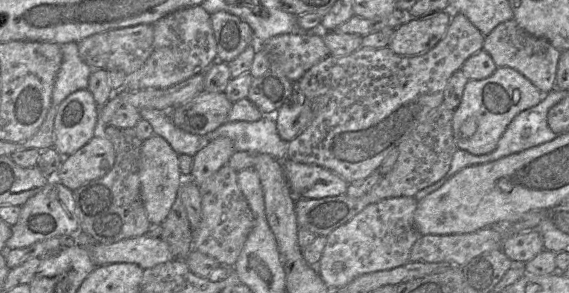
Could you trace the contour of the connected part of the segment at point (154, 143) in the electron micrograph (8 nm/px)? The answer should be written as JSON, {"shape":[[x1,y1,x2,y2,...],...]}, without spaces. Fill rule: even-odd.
{"shape":[[153,134,142,141,139,159,141,199,150,223,160,224,166,219,182,184,178,154,162,137]]}

